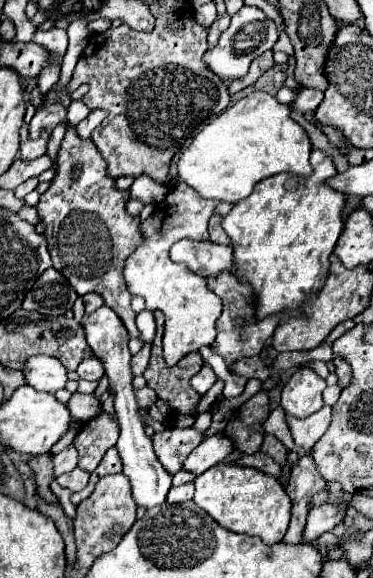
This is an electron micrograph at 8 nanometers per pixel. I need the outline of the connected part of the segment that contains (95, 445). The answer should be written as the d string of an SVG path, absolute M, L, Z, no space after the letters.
M100 409L100 413L82 427L74 441L74 447L80 455L78 465L82 465L84 471L92 473L98 467L104 453L116 445L116 439L118 439L116 421L112 419L110 413Z

